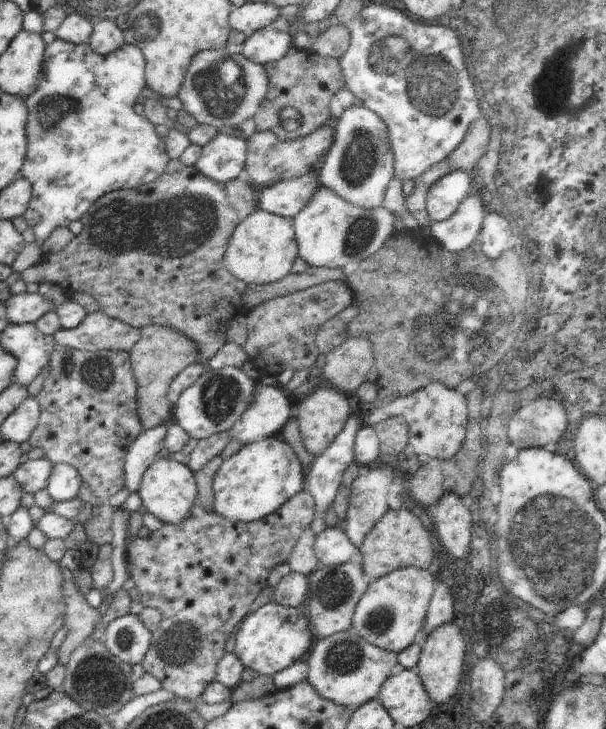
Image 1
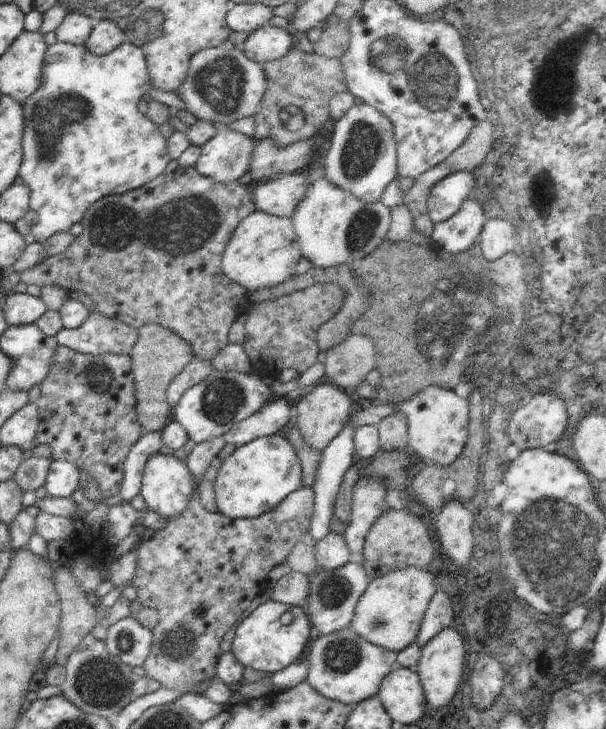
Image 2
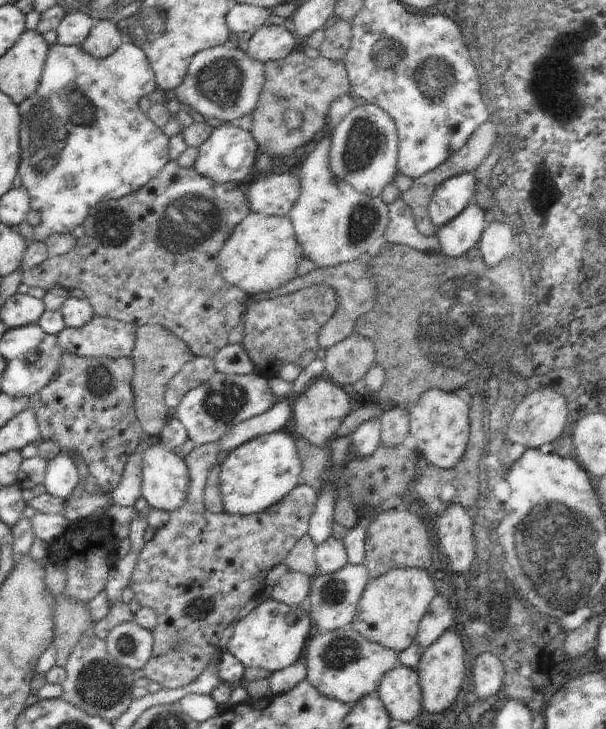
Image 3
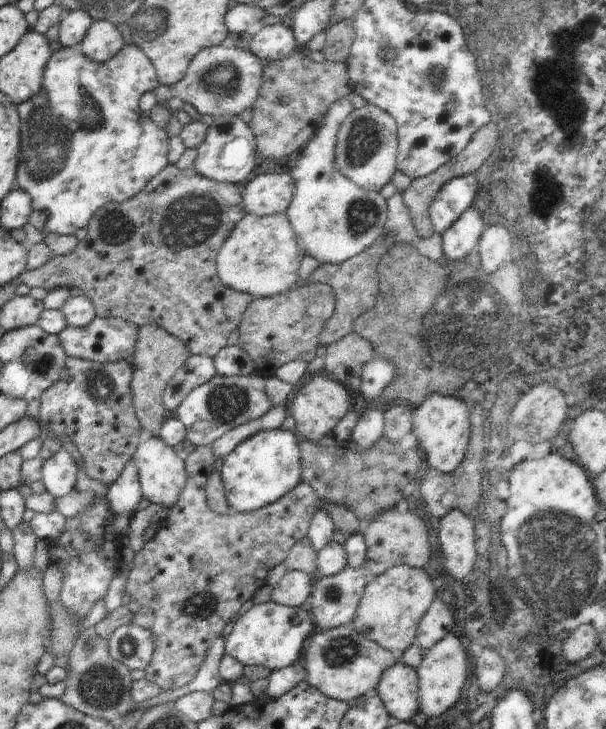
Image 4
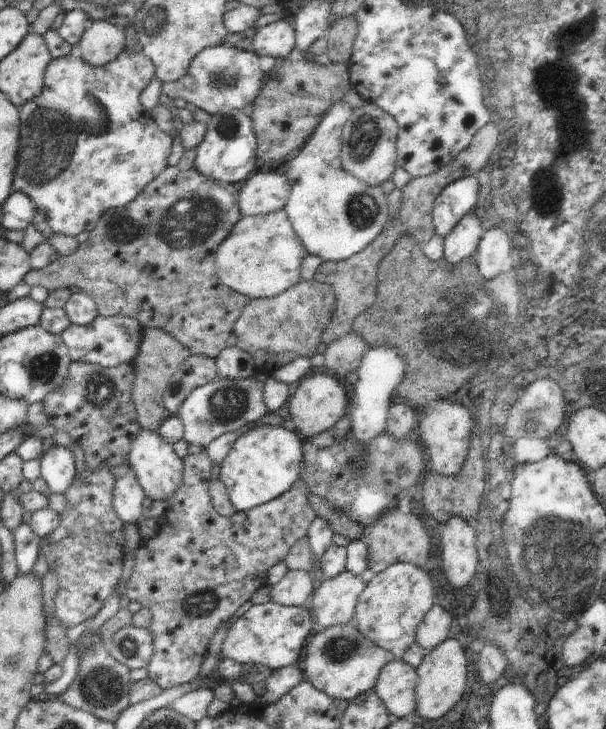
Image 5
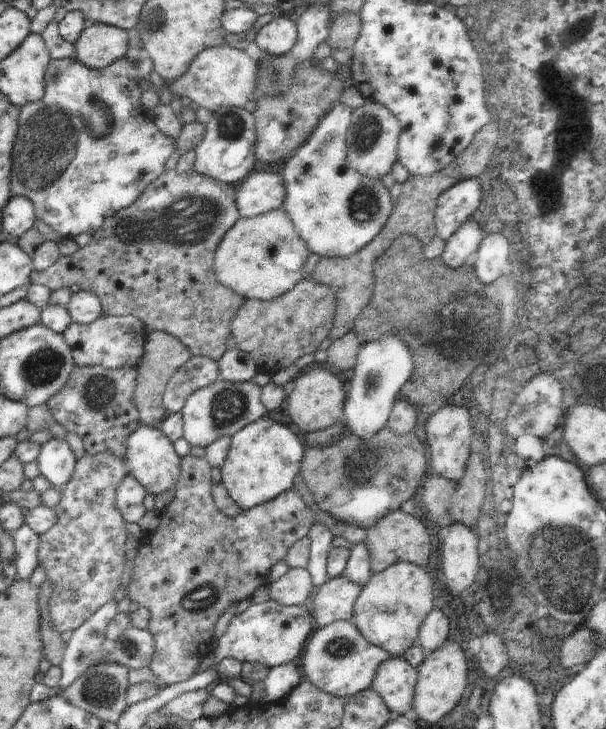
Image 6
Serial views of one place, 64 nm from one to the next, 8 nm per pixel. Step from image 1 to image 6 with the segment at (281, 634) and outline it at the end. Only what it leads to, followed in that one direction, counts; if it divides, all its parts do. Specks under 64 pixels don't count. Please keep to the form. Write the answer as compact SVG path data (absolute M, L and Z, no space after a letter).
M268 598L233 617L212 652L218 663L228 657L241 663L257 662L271 669L294 661L303 652L304 642L314 627L312 612L303 605L288 606Z

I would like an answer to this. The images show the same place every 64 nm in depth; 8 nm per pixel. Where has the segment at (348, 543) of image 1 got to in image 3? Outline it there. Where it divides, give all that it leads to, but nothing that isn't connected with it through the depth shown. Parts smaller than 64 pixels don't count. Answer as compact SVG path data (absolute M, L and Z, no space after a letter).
M330 535L322 544L316 547L315 561L317 567L313 578L340 570L349 562L344 541Z

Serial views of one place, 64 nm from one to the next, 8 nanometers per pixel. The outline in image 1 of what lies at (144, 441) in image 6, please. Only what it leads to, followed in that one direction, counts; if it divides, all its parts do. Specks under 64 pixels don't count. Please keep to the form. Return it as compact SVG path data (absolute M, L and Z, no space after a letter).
M162 454L147 469L140 488L137 490L143 505L164 525L178 525L190 514L197 499L197 482L190 467L172 461Z

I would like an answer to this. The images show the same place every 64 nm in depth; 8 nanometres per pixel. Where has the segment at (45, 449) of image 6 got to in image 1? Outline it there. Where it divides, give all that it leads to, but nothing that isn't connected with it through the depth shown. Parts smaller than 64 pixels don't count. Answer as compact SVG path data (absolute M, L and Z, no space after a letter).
M60 463L53 465L46 490L54 501L61 503L78 498L82 482L80 473L74 466L68 463Z

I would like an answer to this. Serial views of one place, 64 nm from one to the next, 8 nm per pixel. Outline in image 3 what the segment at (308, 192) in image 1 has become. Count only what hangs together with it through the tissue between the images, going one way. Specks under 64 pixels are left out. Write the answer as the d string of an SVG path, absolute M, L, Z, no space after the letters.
M294 170L255 178L245 187L252 213L288 216L301 191L301 178Z

